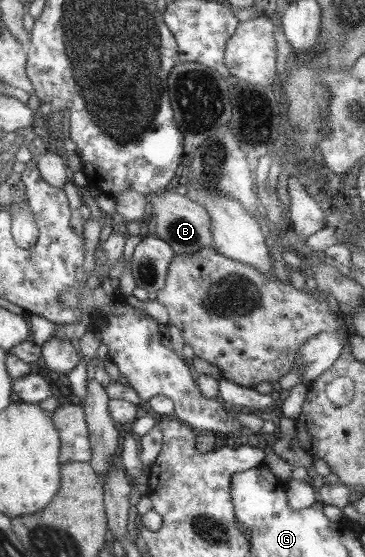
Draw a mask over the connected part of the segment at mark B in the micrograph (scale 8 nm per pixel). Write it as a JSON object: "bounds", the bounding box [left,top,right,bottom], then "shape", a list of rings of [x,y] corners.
{"bounds":[146,188,213,254],"shape":[[[168,188],[165,191],[146,196],[156,218],[156,236],[166,242],[175,254],[192,254],[211,247],[213,240],[210,234],[210,218],[199,202],[192,202]]]}

